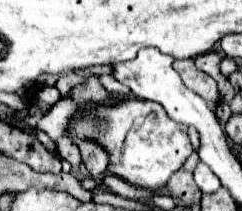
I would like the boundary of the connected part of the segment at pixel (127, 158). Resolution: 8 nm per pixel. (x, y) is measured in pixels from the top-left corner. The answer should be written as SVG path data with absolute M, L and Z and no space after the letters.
M124 100L110 102L108 106L96 106L80 116L70 126L70 138L76 142L80 138L92 138L102 144L110 154L108 172L140 188L160 190L166 186L170 176L182 168L190 154L190 138L184 124L172 122L164 108L148 100Z

